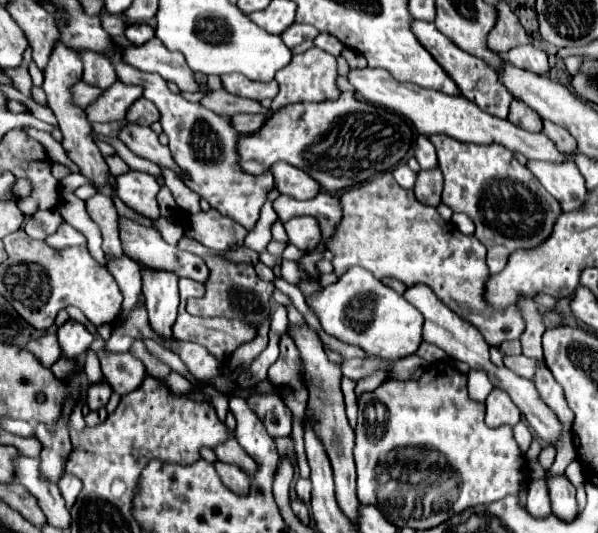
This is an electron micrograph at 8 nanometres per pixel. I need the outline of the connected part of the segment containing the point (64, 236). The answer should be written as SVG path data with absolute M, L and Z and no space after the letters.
M63 222L55 234L51 234L47 240L45 240L53 250L63 250L63 248L69 248L69 246L79 246L79 244L85 244L87 238L75 230L71 224Z

